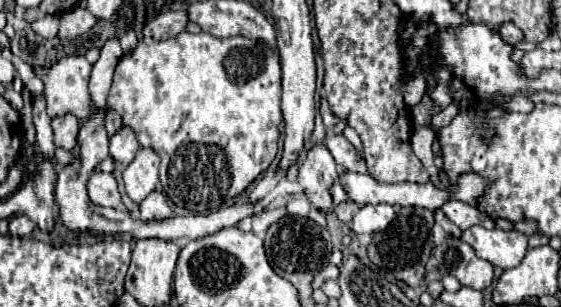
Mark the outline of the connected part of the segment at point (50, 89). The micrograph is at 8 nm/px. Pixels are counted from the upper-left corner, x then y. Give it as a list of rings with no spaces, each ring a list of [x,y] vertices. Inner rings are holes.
[[[64,56],[52,68],[34,68],[44,82],[46,111],[50,118],[66,112],[76,114],[80,120],[92,110],[88,96],[88,80],[92,64],[84,56]]]

